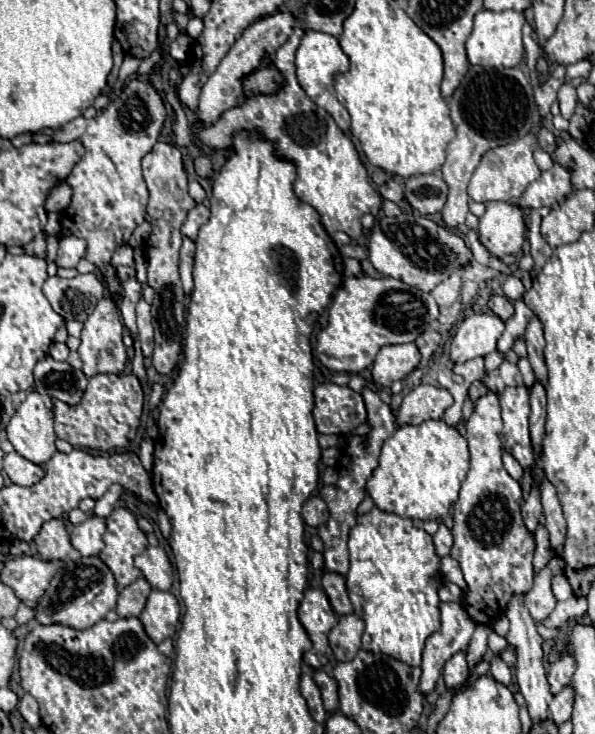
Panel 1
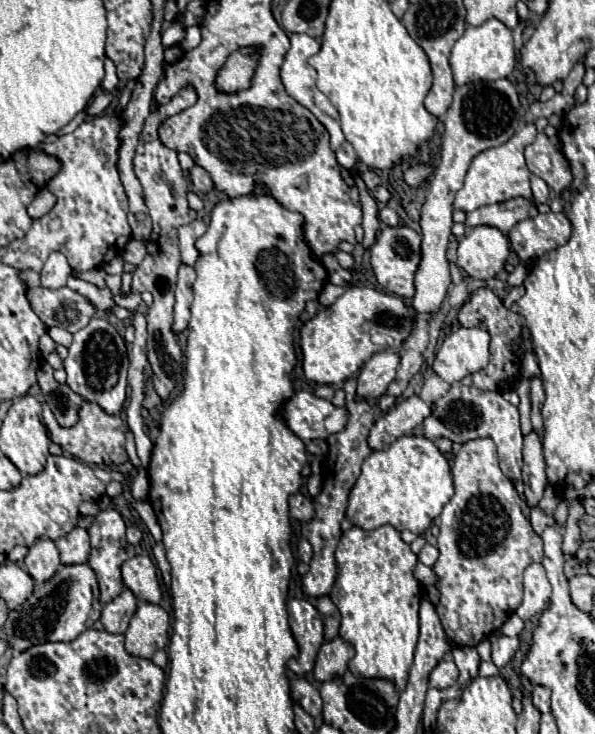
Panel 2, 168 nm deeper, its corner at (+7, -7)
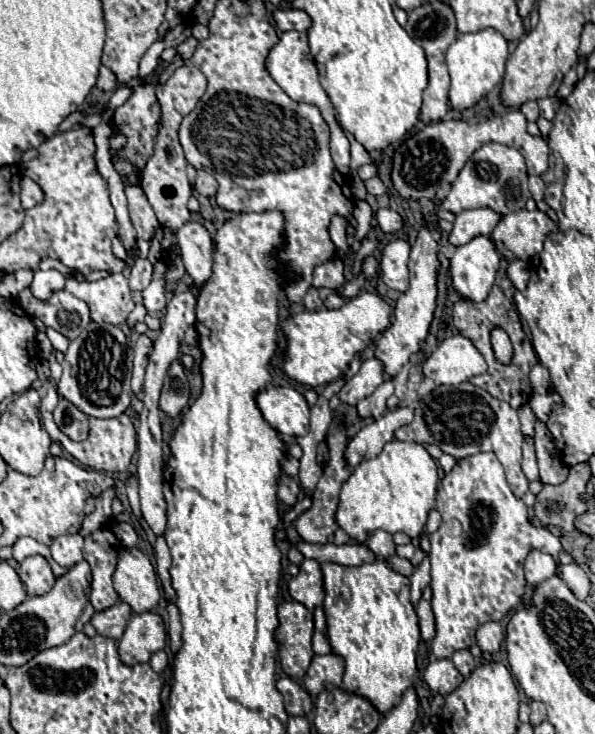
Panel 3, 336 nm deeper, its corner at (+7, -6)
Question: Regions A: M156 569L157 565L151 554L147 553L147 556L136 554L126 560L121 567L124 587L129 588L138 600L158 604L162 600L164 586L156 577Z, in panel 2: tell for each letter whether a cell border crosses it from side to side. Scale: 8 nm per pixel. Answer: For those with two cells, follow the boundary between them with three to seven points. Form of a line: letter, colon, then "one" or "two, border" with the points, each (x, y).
A: one

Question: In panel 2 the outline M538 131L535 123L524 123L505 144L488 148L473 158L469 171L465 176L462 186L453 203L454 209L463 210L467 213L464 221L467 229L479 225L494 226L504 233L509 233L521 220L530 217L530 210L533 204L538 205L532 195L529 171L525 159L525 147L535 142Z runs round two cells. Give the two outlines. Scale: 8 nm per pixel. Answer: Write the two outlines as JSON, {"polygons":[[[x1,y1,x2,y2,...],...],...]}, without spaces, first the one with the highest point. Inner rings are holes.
{"polygons":[[[524,123,523,127,518,130,505,144,488,148,480,152,473,158,469,171,465,176,464,186,462,186,453,203,454,209,463,210,465,213,473,212,477,208,482,208,490,204,505,202,511,198,522,196,530,198,532,196,530,178,532,172,529,171,525,159,525,147,535,142,538,131,535,123]],[[533,195,530,198,517,196,505,200,505,202,490,204,467,213,464,224,466,224,467,229,479,225,488,225,499,228,504,233,509,233,521,220,530,217,529,212,533,204,538,205]]]}

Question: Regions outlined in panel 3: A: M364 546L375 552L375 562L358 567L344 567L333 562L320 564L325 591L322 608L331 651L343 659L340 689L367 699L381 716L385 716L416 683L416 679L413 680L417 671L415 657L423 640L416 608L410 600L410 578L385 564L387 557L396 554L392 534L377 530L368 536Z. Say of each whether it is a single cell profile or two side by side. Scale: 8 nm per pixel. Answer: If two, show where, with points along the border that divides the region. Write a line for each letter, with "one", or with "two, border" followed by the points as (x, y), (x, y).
A: one

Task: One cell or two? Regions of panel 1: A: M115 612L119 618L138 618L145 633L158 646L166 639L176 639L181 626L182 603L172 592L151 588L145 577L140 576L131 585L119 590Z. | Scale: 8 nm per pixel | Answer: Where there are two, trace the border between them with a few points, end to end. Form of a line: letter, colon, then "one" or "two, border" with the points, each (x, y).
A: two, border (151, 588), (145, 603), (139, 617)

